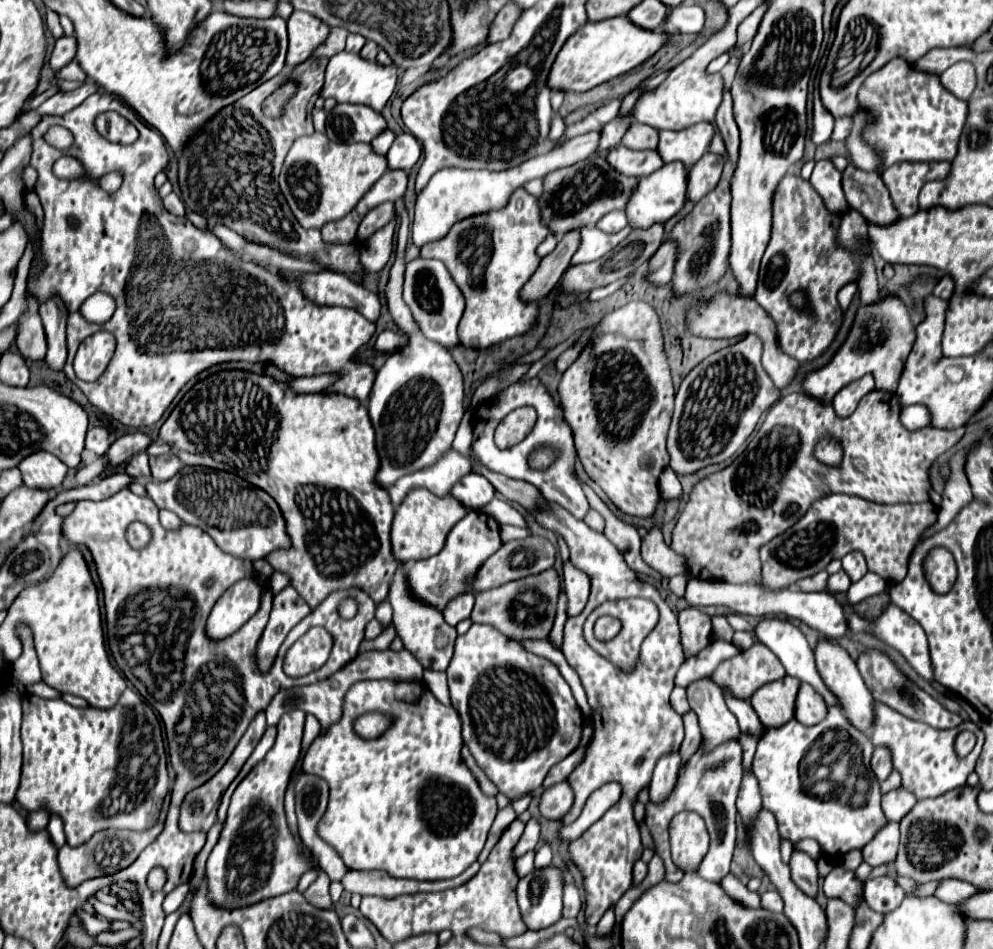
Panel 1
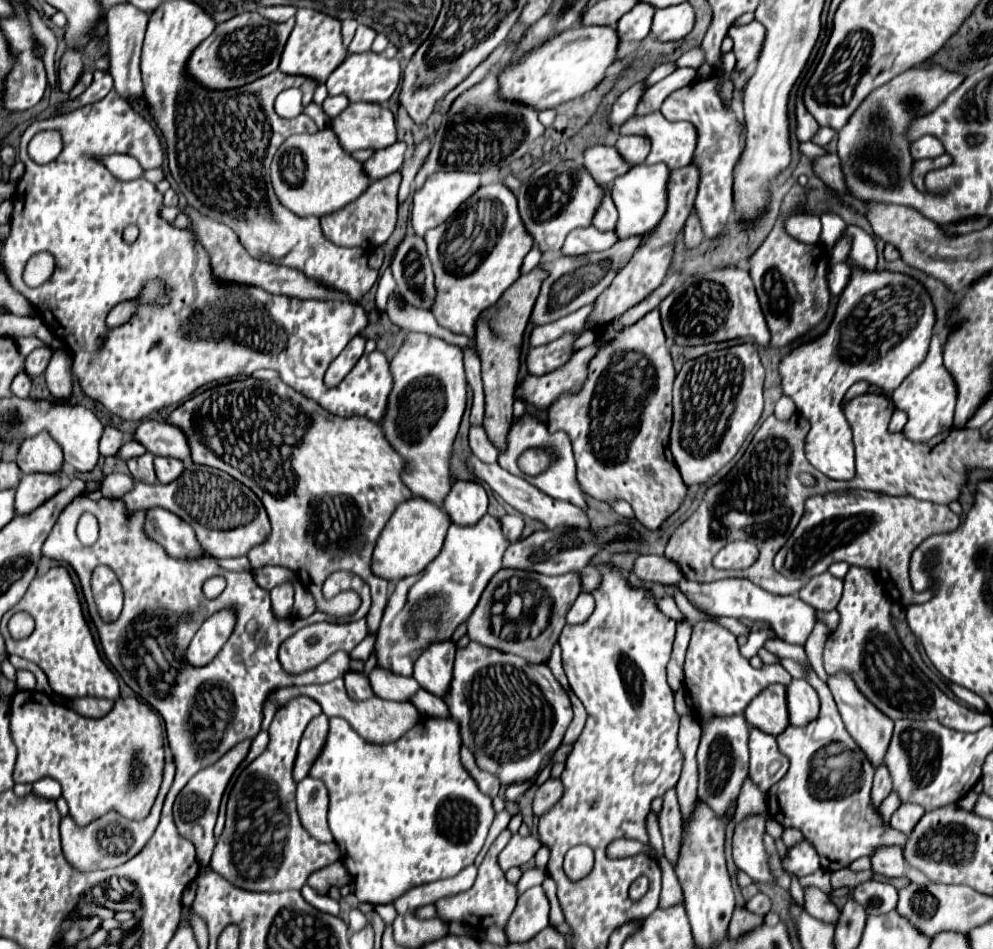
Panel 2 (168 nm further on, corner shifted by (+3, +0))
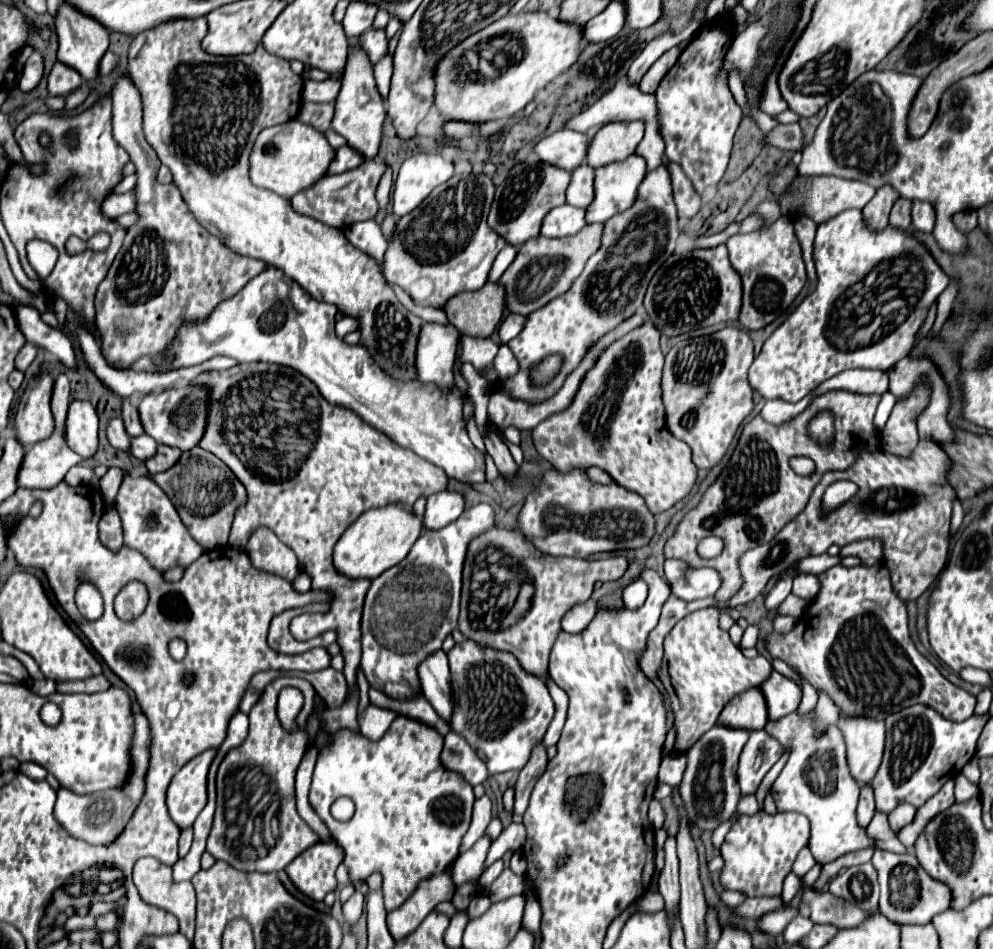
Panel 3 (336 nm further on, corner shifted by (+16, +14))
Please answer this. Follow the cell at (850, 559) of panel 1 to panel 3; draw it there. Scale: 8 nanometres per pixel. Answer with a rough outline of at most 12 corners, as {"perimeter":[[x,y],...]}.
{"perimeter":[[836,565],[766,651],[842,717],[976,697],[914,647],[884,565]]}

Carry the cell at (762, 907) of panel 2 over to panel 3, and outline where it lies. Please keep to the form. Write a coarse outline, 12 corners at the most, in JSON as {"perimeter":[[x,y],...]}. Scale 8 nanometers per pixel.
{"perimeter":[[722,891],[720,901],[736,907],[744,901],[742,893]]}

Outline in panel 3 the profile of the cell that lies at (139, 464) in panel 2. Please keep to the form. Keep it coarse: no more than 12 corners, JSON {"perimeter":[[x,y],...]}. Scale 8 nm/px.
{"perimeter":[[148,435],[132,439],[132,455],[150,459],[158,447]]}

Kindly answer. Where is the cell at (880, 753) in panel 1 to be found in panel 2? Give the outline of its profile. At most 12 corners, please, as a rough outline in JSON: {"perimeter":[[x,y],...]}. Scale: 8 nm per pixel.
{"perimeter":[[885,765],[875,767],[875,781],[871,799],[879,803],[891,791],[889,769]]}

